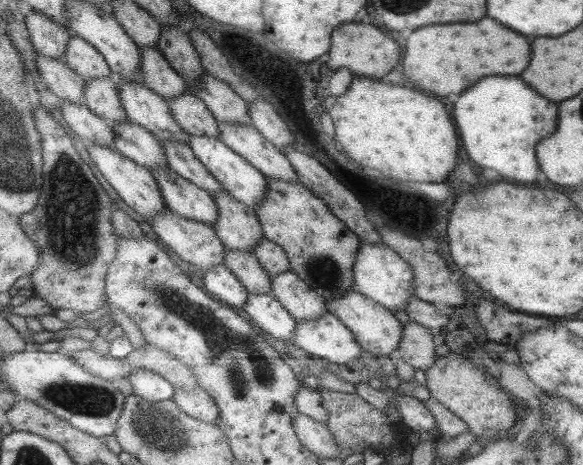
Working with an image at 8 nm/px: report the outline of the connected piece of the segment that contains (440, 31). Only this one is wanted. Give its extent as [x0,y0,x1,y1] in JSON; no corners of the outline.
[401,16,531,96]

